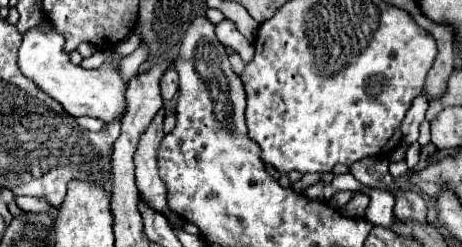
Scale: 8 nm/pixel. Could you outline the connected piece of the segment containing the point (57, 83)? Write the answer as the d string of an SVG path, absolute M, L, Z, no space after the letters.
M37 32L27 34L23 38L23 44L19 48L19 68L25 76L29 76L45 94L49 94L53 100L57 100L67 114L81 118L81 116L95 116L105 122L111 122L117 116L125 114L125 88L127 82L119 76L117 64L119 58L113 52L113 62L103 64L99 70L85 70L81 66L75 66L69 60L69 54L63 50L65 38L51 32Z

